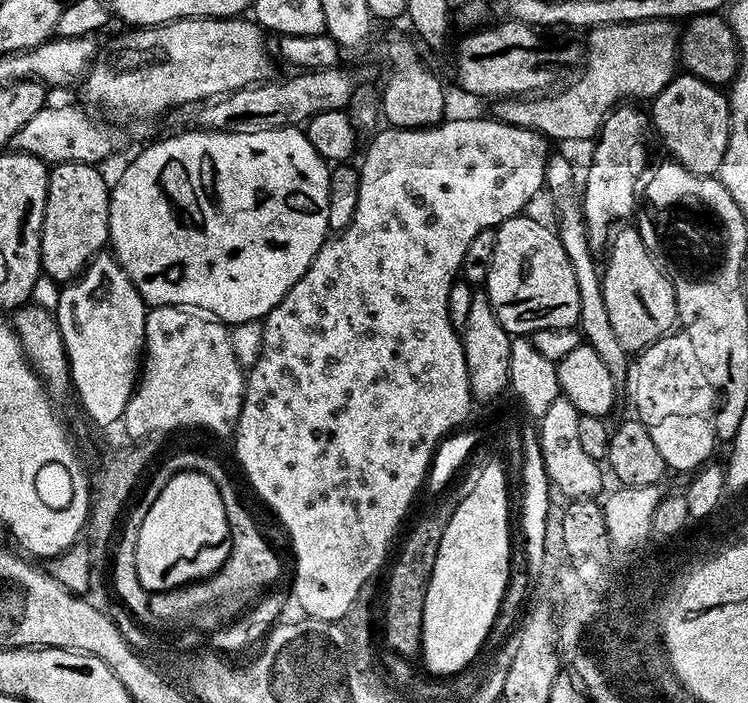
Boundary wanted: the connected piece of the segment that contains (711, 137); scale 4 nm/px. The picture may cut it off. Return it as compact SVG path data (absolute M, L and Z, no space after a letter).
M691 74L673 75L661 92L651 101L652 116L650 112L650 124L656 127L664 148L669 152L671 159L684 167L687 172L693 172L698 176L716 176L722 166L722 158L726 154L728 135L730 134L730 122L732 117L728 110L728 96L717 85L708 84L699 76Z

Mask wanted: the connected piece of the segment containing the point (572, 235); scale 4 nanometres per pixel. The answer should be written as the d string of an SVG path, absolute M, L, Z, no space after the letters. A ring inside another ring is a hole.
M579 203L568 204L560 212L560 228L558 235L566 254L570 258L570 266L574 270L574 278L578 282L578 294L580 295L580 323L578 331L594 350L598 350L598 358L602 358L603 365L610 372L616 382L627 381L630 354L618 342L618 334L614 334L614 326L610 326L610 314L606 314L606 302L602 289L602 278L598 273L598 264L592 261L594 249L588 244L588 233Z

